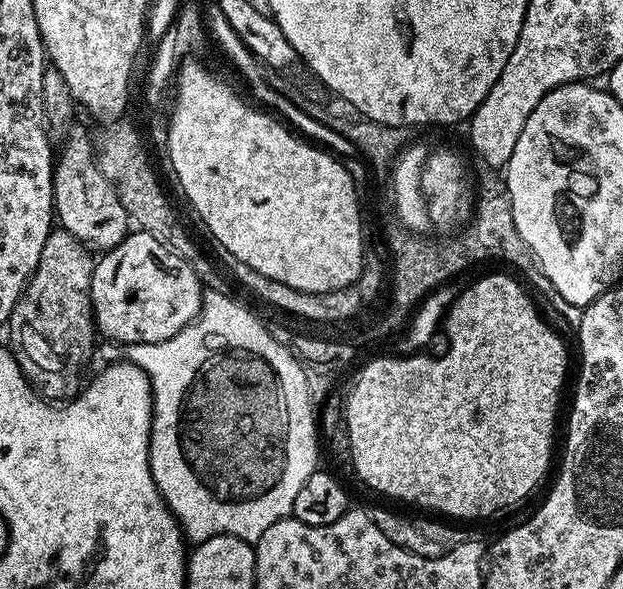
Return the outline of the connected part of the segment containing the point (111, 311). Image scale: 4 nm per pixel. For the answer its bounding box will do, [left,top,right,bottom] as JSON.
[90,230,204,345]

